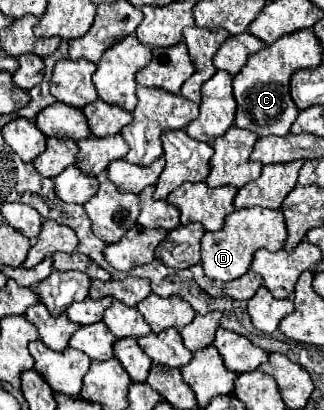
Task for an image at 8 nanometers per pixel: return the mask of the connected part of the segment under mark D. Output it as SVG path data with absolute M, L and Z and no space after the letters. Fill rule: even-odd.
M243 208L235 210L225 218L225 224L217 232L205 232L201 238L201 266L205 274L219 282L229 282L243 276L251 262L253 254L259 248L267 250L281 250L287 238L285 218L281 210L267 210L267 208Z

